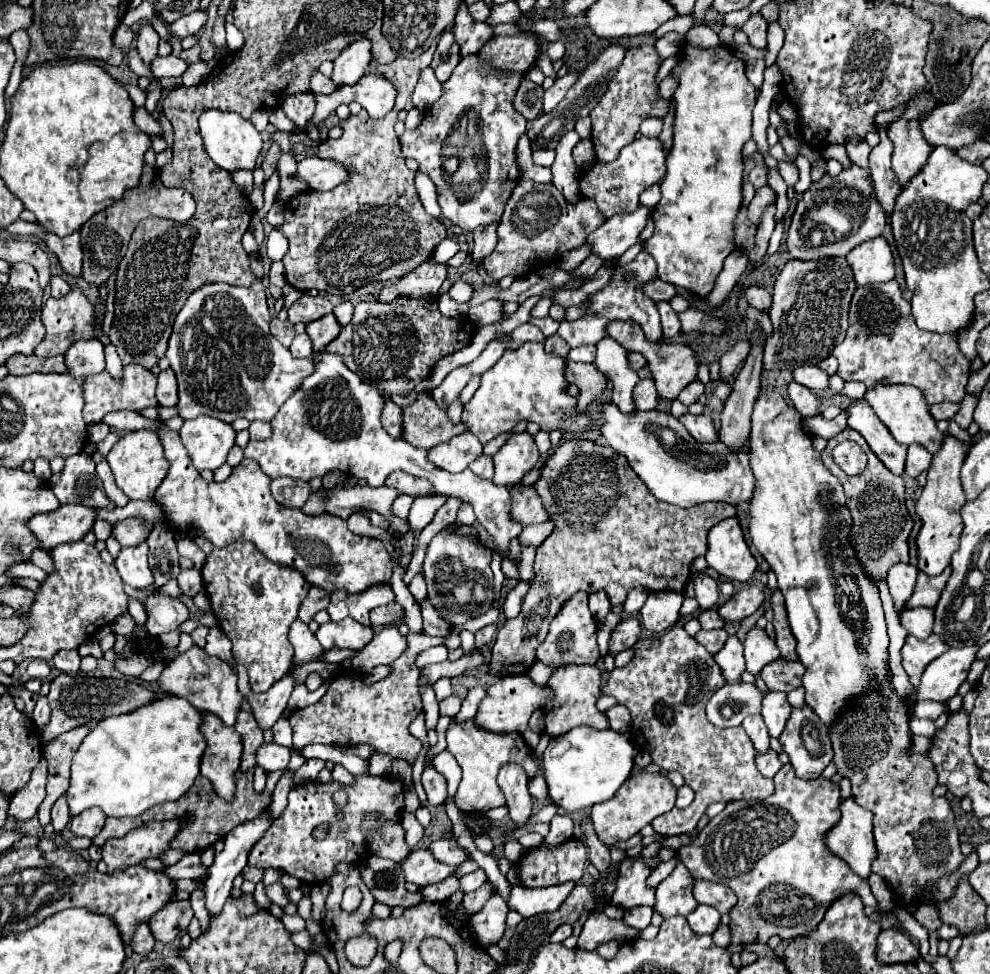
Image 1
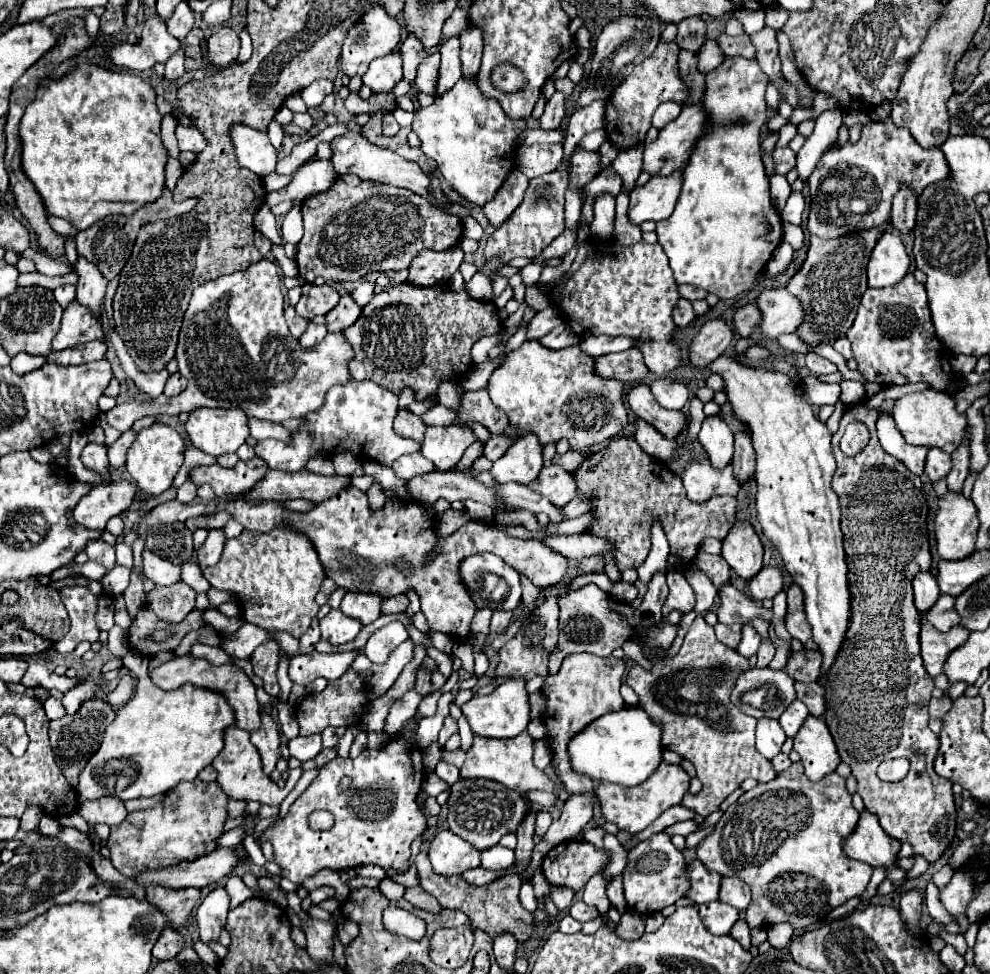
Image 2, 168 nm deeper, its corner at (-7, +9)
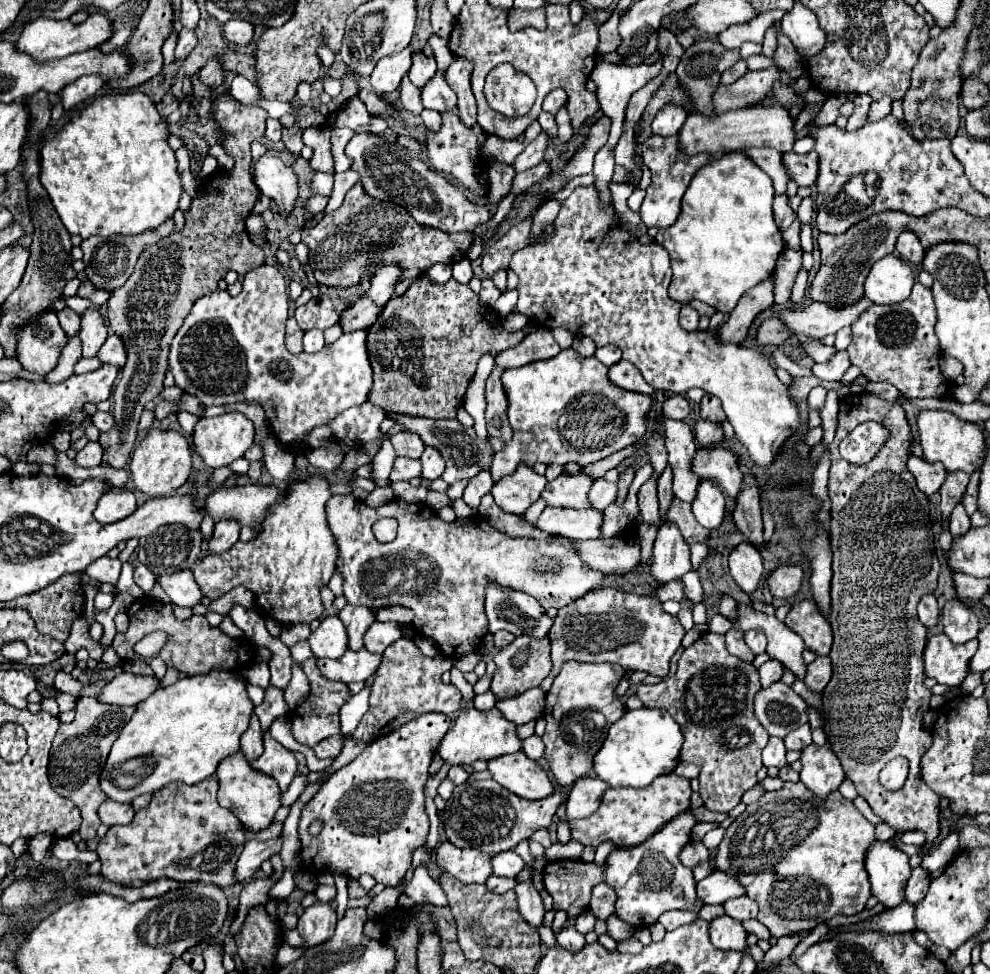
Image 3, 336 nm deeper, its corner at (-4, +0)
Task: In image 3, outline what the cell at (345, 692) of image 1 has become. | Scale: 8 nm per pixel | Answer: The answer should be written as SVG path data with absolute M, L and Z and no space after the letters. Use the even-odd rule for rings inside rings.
M312 660L302 662L302 670L306 672L308 680L310 680L310 696L290 712L292 718L292 734L296 738L296 742L306 744L306 746L314 746L324 738L336 736L340 734L340 708L342 704L346 704L352 698L352 692L348 690L346 684L334 684L330 680L322 680L322 674L318 672L318 668L314 668Z

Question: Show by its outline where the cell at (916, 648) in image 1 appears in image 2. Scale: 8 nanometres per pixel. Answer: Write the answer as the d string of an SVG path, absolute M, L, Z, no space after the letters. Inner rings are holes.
M923 621L921 627L921 657L925 663L925 669L931 677L943 673L943 665L951 651L961 647L969 639L969 631L963 627L953 627L947 633L937 631L931 623Z

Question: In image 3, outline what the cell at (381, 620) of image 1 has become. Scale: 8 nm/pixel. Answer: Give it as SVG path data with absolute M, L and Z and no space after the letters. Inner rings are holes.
M386 606L386 608L376 610L376 620L378 622L398 622L398 624L408 622L410 624L412 616L414 616L414 612L402 608L402 606Z

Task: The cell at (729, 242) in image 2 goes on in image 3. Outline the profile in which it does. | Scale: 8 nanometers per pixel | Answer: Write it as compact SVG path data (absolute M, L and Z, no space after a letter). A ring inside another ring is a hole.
M742 150L726 152L720 158L712 158L706 166L702 166L684 198L682 198L682 212L666 230L658 230L656 242L662 244L672 260L672 282L670 282L670 298L688 304L690 300L700 300L714 306L718 312L730 314L738 300L756 284L770 278L778 254L784 250L780 228L772 218L772 198L774 188L770 176L756 166L756 162L746 156Z

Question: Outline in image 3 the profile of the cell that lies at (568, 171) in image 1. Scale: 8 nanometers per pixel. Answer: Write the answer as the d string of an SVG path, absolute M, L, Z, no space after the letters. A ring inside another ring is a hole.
M506 290L506 292L502 292L502 296L496 300L494 310L504 318L504 316L508 316L510 312L514 312L516 300L518 300L518 290Z

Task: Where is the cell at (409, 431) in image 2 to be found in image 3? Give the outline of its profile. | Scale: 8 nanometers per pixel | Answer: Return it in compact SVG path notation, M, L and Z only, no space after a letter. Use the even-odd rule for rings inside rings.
M400 432L400 434L394 434L390 440L392 440L392 446L394 446L398 456L420 458L424 448L426 448L422 438L418 434L414 434L414 432Z

